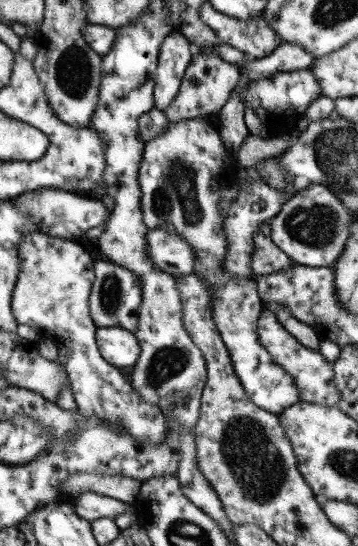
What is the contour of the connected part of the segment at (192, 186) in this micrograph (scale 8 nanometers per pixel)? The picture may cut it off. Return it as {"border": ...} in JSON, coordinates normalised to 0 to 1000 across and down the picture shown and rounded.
{"border":[[[514,218],[489,225],[472,223],[464,234],[441,247],[402,262],[391,302],[383,315],[391,381],[405,416],[419,421],[450,418],[464,425],[483,425],[506,432],[534,454],[542,474],[539,502],[561,505],[589,527],[589,586],[626,628],[637,652],[659,685],[676,716],[687,718],[693,733],[743,755],[779,760],[799,747],[838,736],[832,712],[816,690],[793,676],[777,672],[757,659],[743,639],[723,628],[715,608],[718,586],[729,568],[729,549],[718,537],[718,524],[707,509],[656,507],[634,500],[620,487],[623,473],[634,463],[637,441],[623,419],[623,397],[612,394],[612,348],[642,344],[656,337],[659,319],[668,313],[659,288],[648,278],[620,271],[620,258],[609,238],[547,218]]]}

